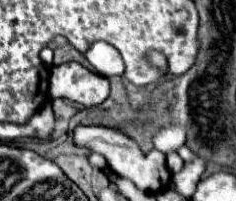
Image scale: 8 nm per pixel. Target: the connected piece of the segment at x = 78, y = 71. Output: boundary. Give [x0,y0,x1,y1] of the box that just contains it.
[50,62,110,108]

